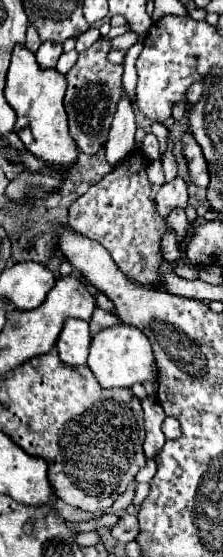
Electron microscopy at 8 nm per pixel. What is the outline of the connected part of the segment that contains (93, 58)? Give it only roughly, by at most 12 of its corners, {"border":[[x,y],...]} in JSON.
{"border":[[109,38],[79,54],[65,74],[77,148],[97,154],[123,96],[123,66]]}

